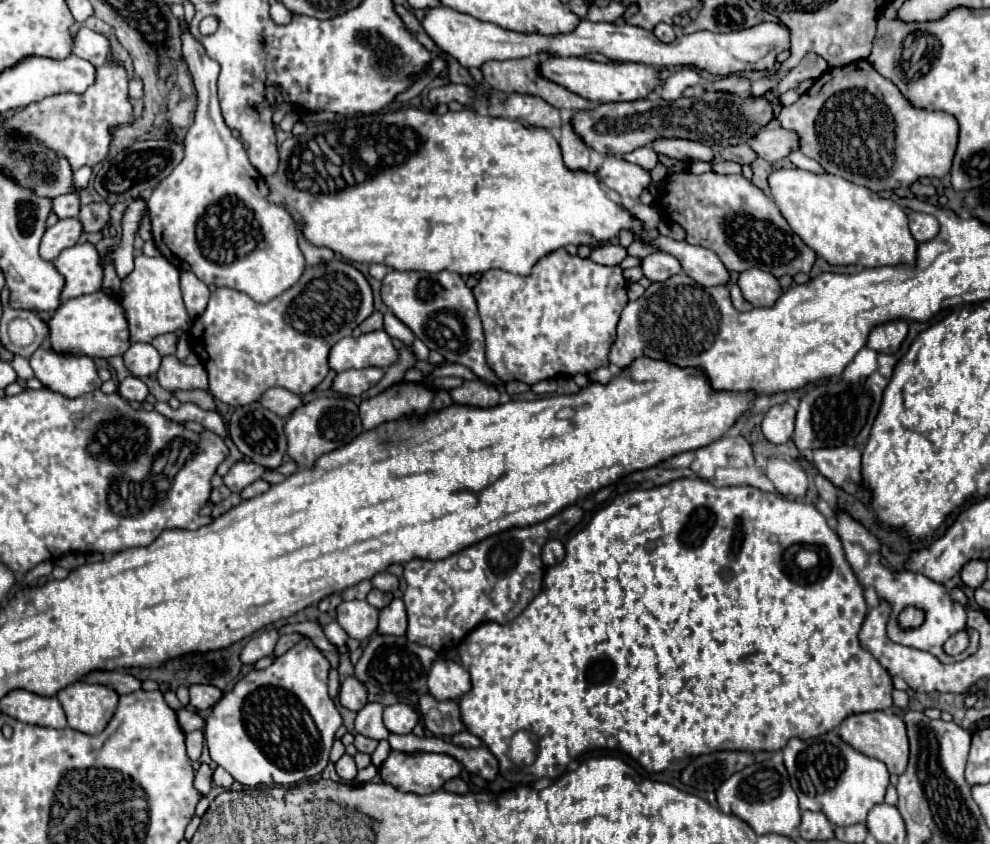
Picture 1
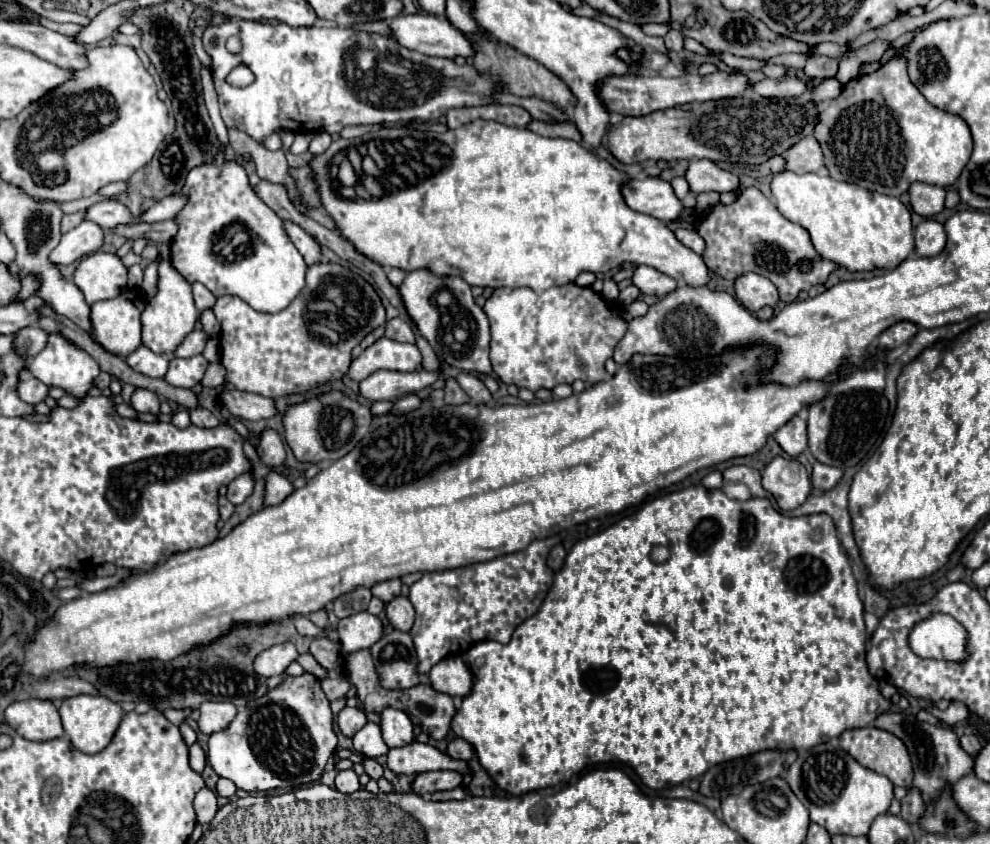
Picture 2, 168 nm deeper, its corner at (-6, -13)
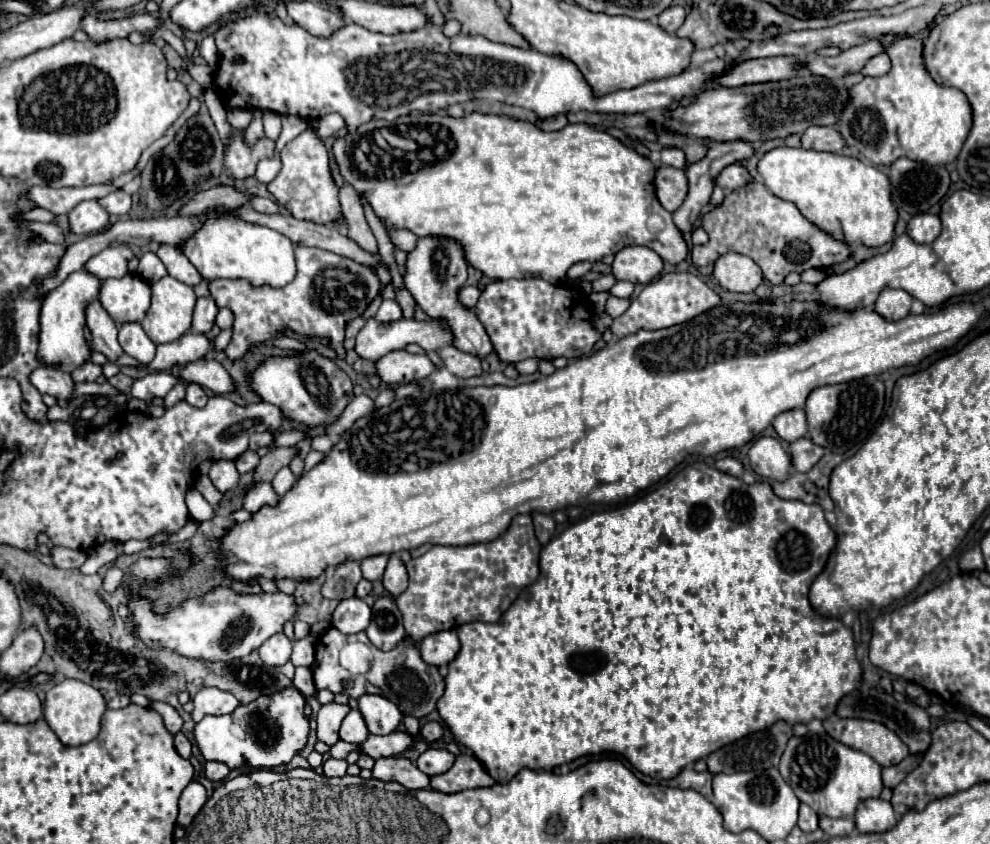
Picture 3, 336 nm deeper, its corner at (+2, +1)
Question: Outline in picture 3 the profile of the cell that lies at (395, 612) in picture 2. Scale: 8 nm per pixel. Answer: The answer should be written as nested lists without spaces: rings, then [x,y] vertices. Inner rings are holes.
[[[391,554],[387,568],[385,568],[385,574],[383,574],[385,590],[391,596],[399,596],[399,592],[403,592],[407,588],[407,580],[409,580],[409,574],[407,574],[405,564],[401,562],[401,558],[397,554]]]

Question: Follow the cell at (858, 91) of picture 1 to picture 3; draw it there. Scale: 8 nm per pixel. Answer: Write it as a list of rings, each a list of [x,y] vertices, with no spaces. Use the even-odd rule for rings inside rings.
[[[911,36],[895,40],[887,54],[893,62],[889,74],[865,78],[853,86],[851,100],[839,116],[837,128],[847,140],[847,150],[885,166],[891,166],[901,156],[927,164],[951,164],[959,156],[973,122],[967,96],[957,88],[939,86],[929,76],[921,40]]]

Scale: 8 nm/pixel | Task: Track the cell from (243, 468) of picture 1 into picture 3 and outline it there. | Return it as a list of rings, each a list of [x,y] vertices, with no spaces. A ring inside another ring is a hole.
[[[215,460],[209,470],[209,480],[221,492],[233,490],[239,482],[239,472],[231,460]]]

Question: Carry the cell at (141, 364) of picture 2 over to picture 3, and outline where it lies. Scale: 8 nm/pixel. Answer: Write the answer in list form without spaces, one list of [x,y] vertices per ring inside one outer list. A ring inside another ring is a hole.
[[[125,322],[119,326],[119,342],[125,354],[137,358],[141,364],[149,364],[155,356],[155,344],[149,340],[139,322]]]

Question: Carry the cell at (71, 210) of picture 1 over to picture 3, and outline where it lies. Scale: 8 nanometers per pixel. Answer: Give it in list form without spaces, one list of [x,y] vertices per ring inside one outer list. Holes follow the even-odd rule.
[[[123,190],[113,192],[113,194],[105,196],[105,198],[101,198],[99,202],[101,202],[101,204],[109,210],[109,214],[113,214],[113,216],[123,216],[123,214],[127,214],[129,208],[131,208],[131,196],[129,196],[127,192],[123,192]]]

